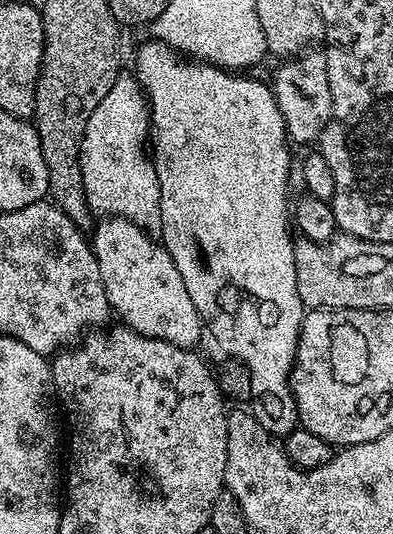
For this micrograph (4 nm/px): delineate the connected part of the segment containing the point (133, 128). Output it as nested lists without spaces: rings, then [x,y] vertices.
[[[123,73],[118,76],[116,85],[108,89],[104,101],[100,101],[96,109],[92,109],[92,117],[88,117],[88,129],[84,129],[80,145],[80,169],[84,173],[84,193],[91,211],[102,217],[127,219],[141,227],[147,235],[158,237],[162,234],[160,185],[156,177],[154,160],[146,148],[149,134],[150,104],[146,102],[146,92],[142,90],[133,74]]]

